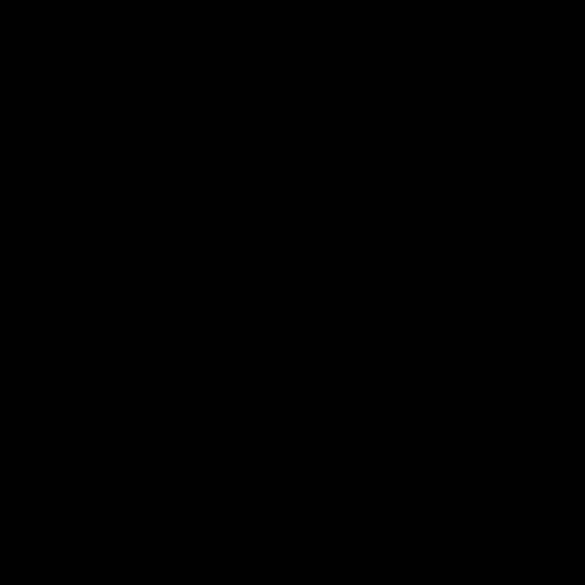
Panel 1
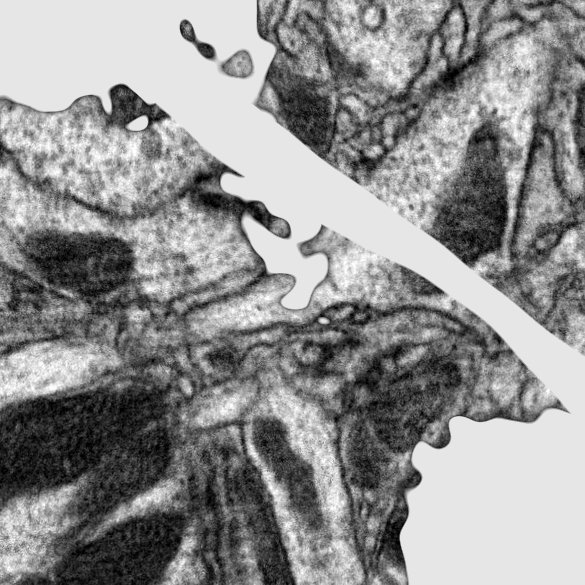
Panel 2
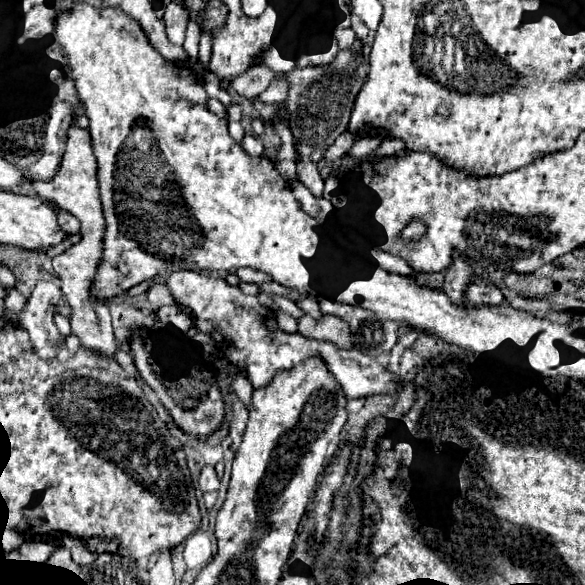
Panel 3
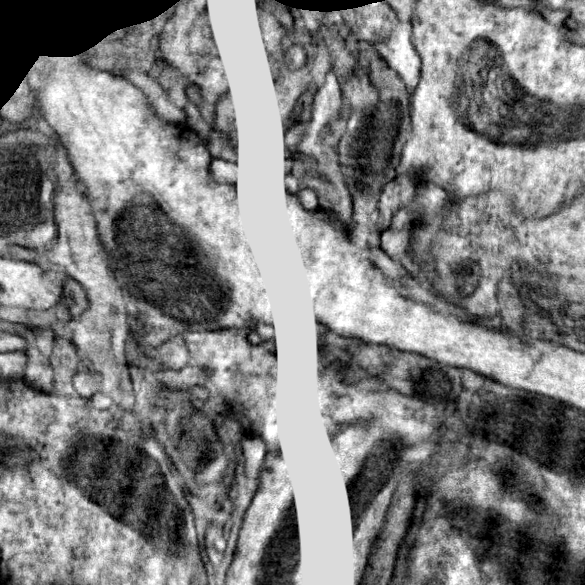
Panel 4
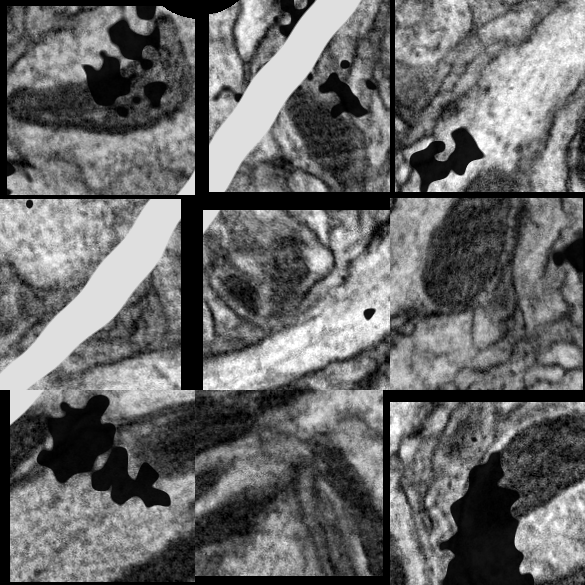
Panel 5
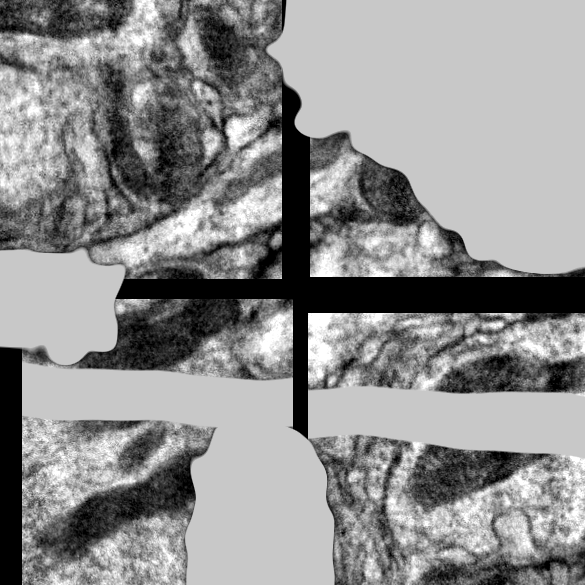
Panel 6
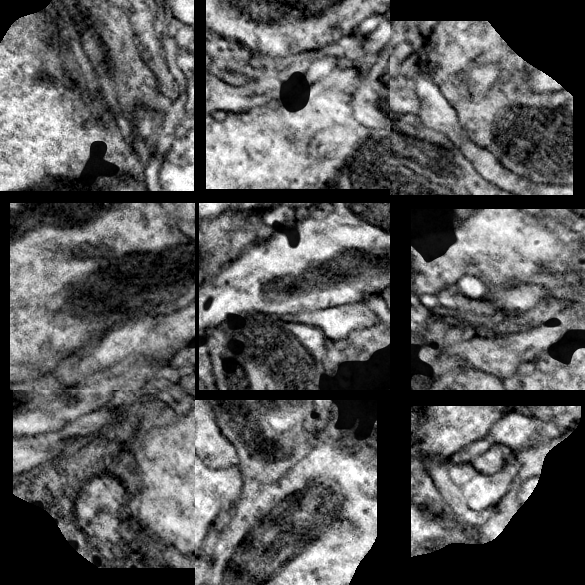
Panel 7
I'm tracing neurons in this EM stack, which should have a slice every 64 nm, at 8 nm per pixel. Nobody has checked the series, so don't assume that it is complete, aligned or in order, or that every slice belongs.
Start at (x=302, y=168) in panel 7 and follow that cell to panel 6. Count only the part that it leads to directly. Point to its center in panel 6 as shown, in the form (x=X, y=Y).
(x=320, y=330)

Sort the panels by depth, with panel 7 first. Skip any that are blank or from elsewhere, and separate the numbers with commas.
7, 6, 5, 4, 3, 2

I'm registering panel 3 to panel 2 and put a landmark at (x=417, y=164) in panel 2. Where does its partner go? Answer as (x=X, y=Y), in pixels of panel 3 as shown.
(x=204, y=156)

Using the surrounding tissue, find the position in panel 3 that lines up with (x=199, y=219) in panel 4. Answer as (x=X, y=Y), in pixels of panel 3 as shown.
(x=191, y=157)

